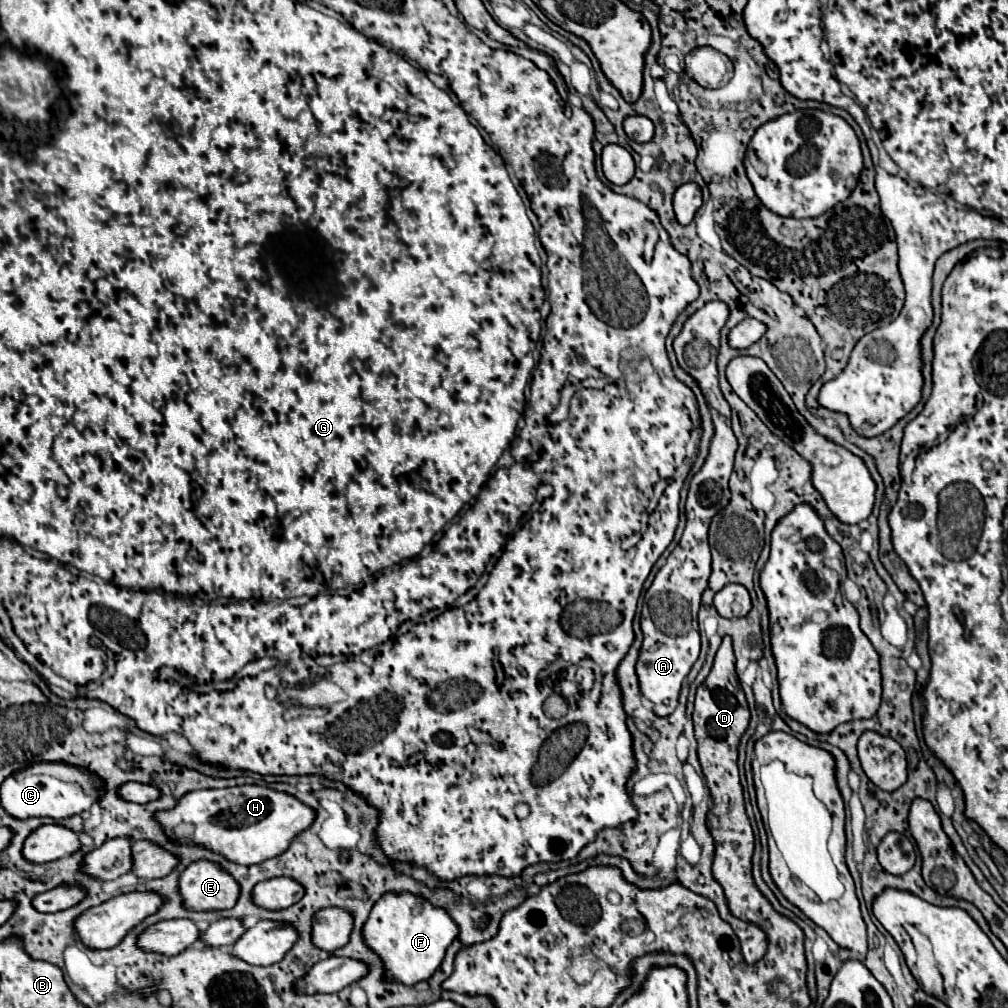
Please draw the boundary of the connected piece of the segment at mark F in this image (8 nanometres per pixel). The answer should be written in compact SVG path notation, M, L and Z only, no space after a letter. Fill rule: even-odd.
M386 892L372 908L364 926L364 940L382 956L388 978L408 986L428 980L436 972L448 946L458 938L458 934L460 928L448 910L438 908L430 900L410 892Z

